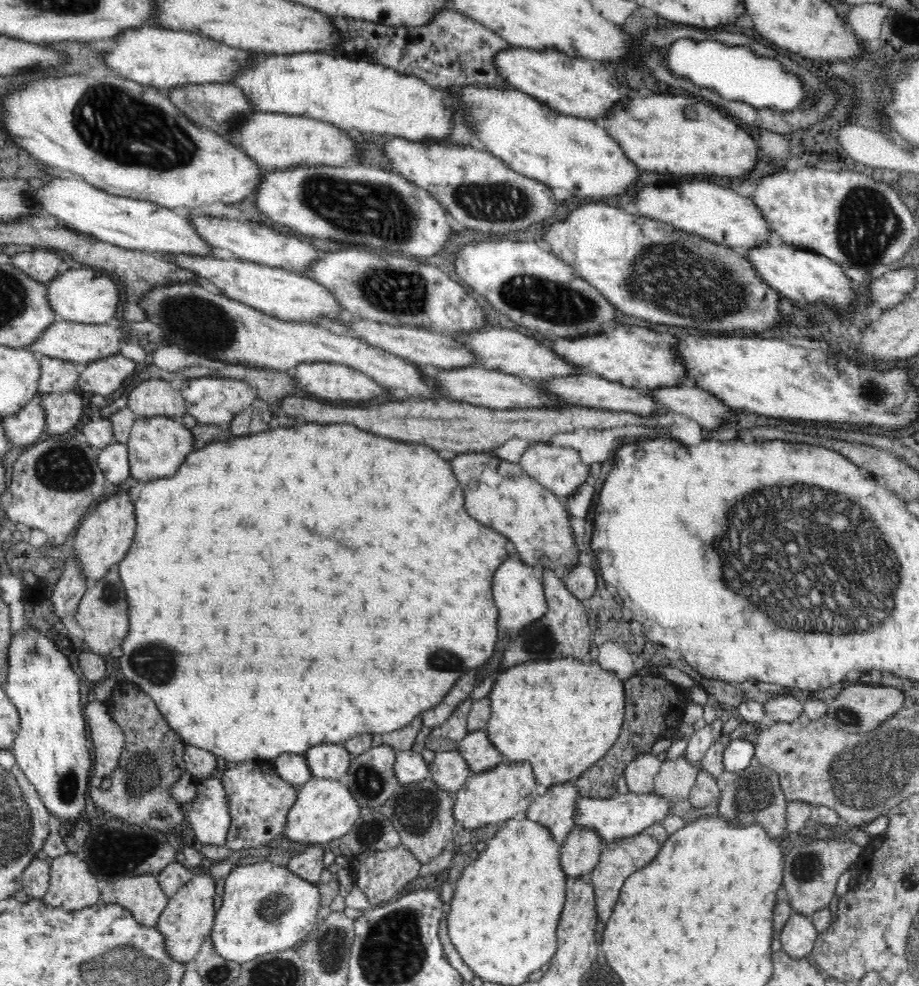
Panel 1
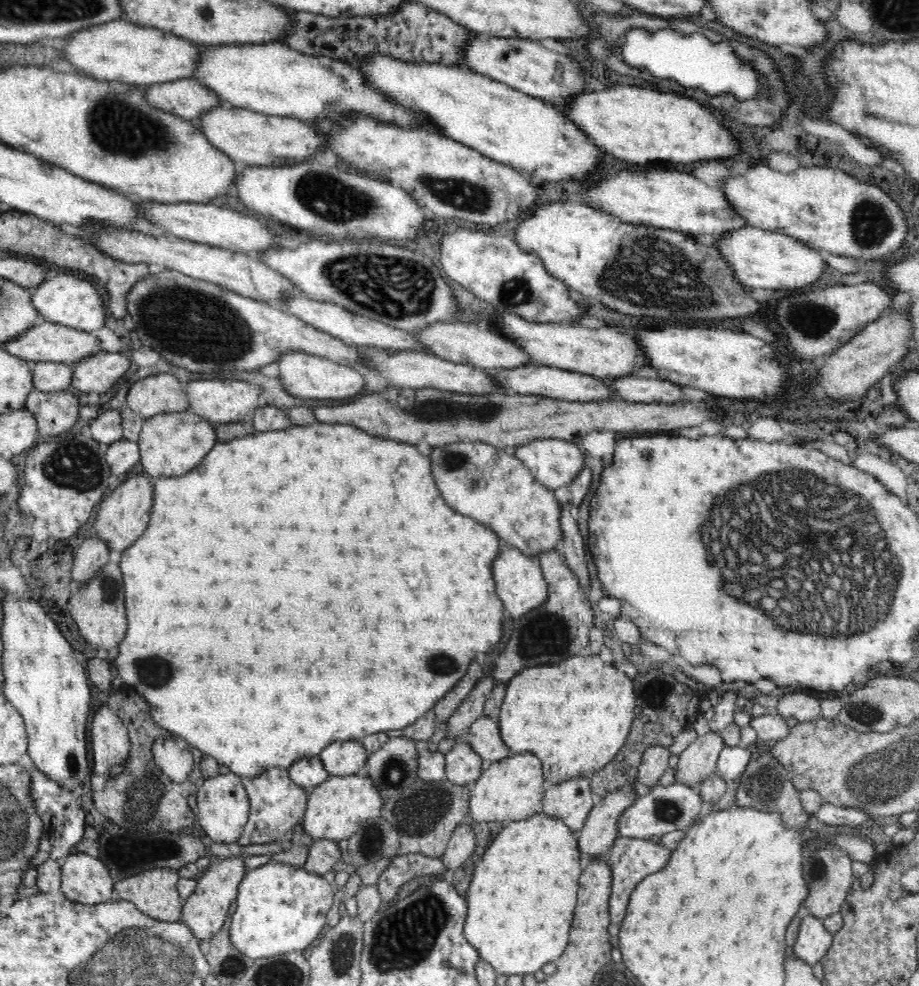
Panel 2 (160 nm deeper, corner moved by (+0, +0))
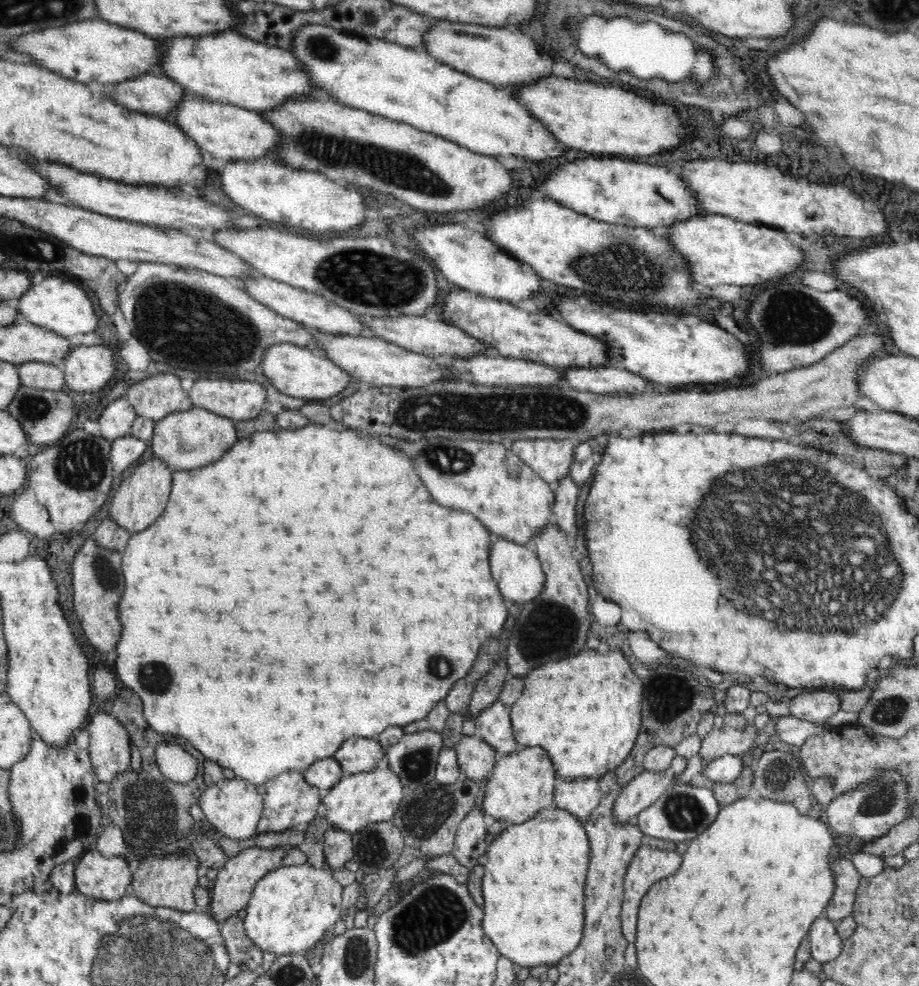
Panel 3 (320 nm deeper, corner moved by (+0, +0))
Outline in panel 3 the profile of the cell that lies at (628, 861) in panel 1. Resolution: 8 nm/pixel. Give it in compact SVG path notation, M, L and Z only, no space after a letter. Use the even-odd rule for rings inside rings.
M648 845L634 854L624 876L624 898L620 910L622 933L628 942L636 942L638 910L642 898L652 884L678 872L682 855L678 852L664 852Z

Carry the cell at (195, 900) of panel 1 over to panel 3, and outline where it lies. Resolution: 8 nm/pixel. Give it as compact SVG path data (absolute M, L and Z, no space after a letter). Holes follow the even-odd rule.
M290 845L283 847L276 847L275 849L264 849L259 847L248 847L242 852L238 853L237 856L230 857L224 862L224 866L219 868L217 877L212 882L210 890L210 904L206 910L214 921L222 924L224 920L230 918L245 909L248 906L248 900L252 896L252 890L258 880L262 880L268 872L284 866L284 856L286 856L286 848Z

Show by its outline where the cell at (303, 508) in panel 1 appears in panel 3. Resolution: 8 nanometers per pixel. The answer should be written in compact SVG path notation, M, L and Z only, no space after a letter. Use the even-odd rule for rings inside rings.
M306 424L299 429L281 430L282 432L280 430L254 431L250 436L238 439L222 458L218 458L212 464L189 471L176 471L172 474L172 490L170 490L164 514L160 514L154 524L142 529L142 532L132 533L121 554L121 570L126 576L126 588L124 588L124 594L117 606L120 622L122 622L122 638L113 653L118 658L116 674L120 687L132 688L142 698L143 715L152 729L160 734L173 734L188 740L208 760L218 763L223 768L230 768L232 772L235 772L236 777L255 785L266 784L268 780L272 780L286 771L304 773L310 764L334 756L334 752L342 746L342 742L346 742L352 737L376 739L376 736L388 727L405 727L411 722L422 720L438 702L447 698L457 680L468 674L468 671L473 668L474 660L477 660L482 642L486 642L488 638L494 638L492 634L500 634L500 630L504 628L504 622L508 618L502 594L500 594L496 582L492 580L490 568L488 568L488 552L491 547L489 530L474 516L460 516L458 512L452 512L450 508L442 508L440 504L434 504L432 495L428 494L427 488L424 488L424 484L420 482L420 478L412 466L413 462L409 458L402 456L396 450L390 450L390 446L384 446L378 438L373 438L371 441L364 440L356 434L354 429L350 428ZM286 608L290 608L288 612L292 612L292 614L270 614L270 612L278 612L278 610L282 612Z

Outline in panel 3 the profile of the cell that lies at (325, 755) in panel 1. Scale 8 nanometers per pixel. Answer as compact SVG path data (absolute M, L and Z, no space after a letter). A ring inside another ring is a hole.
M352 737L342 742L332 757L340 763L344 774L358 774L384 765L384 747L378 739Z

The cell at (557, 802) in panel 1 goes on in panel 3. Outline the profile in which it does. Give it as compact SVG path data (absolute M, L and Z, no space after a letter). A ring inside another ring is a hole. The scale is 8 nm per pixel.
M557 777L554 780L554 804L578 817L580 823L592 814L602 796L597 778L569 781Z

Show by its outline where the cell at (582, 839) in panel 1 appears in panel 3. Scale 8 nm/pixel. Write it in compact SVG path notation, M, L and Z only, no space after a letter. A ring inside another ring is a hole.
M676 755L665 771L645 770L642 774L634 776L624 785L620 796L612 804L612 819L620 823L634 821L642 810L654 804L664 794L666 788L674 785L674 776L682 774L686 770L686 764L688 759Z

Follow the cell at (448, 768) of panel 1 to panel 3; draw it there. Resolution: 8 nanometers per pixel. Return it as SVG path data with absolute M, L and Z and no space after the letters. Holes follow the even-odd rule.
M475 734L463 735L461 740L451 748L456 751L460 774L464 773L466 777L472 780L488 778L499 758L496 749Z

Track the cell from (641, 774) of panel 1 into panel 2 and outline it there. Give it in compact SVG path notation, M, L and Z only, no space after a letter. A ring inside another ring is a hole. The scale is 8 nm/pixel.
M652 745L648 747L641 758L638 768L636 768L636 780L652 788L657 787L660 777L669 767L668 758L670 758L668 747L662 745Z

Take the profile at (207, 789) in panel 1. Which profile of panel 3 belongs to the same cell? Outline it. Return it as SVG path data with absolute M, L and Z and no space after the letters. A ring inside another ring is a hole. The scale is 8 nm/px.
M240 777L223 779L216 785L209 786L198 800L205 818L216 830L234 840L245 840L257 834L256 826L264 808L262 795L258 793L257 785Z

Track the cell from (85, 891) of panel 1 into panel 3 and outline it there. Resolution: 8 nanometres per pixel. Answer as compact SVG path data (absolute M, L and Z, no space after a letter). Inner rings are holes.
M91 848L75 861L76 890L96 900L113 901L129 893L130 865L122 857L105 857Z

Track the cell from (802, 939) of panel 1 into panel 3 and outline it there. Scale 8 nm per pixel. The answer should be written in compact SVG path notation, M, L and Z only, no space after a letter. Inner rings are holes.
M822 916L816 918L808 930L810 953L816 962L827 963L834 960L844 948L843 938L836 931L835 922Z

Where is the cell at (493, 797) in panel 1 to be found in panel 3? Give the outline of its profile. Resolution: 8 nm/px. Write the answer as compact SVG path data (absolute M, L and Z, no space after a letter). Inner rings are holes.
M520 747L512 754L500 756L494 770L488 776L482 811L496 820L504 820L509 824L522 824L531 819L537 811L553 808L554 780L556 769L550 755L542 747Z

